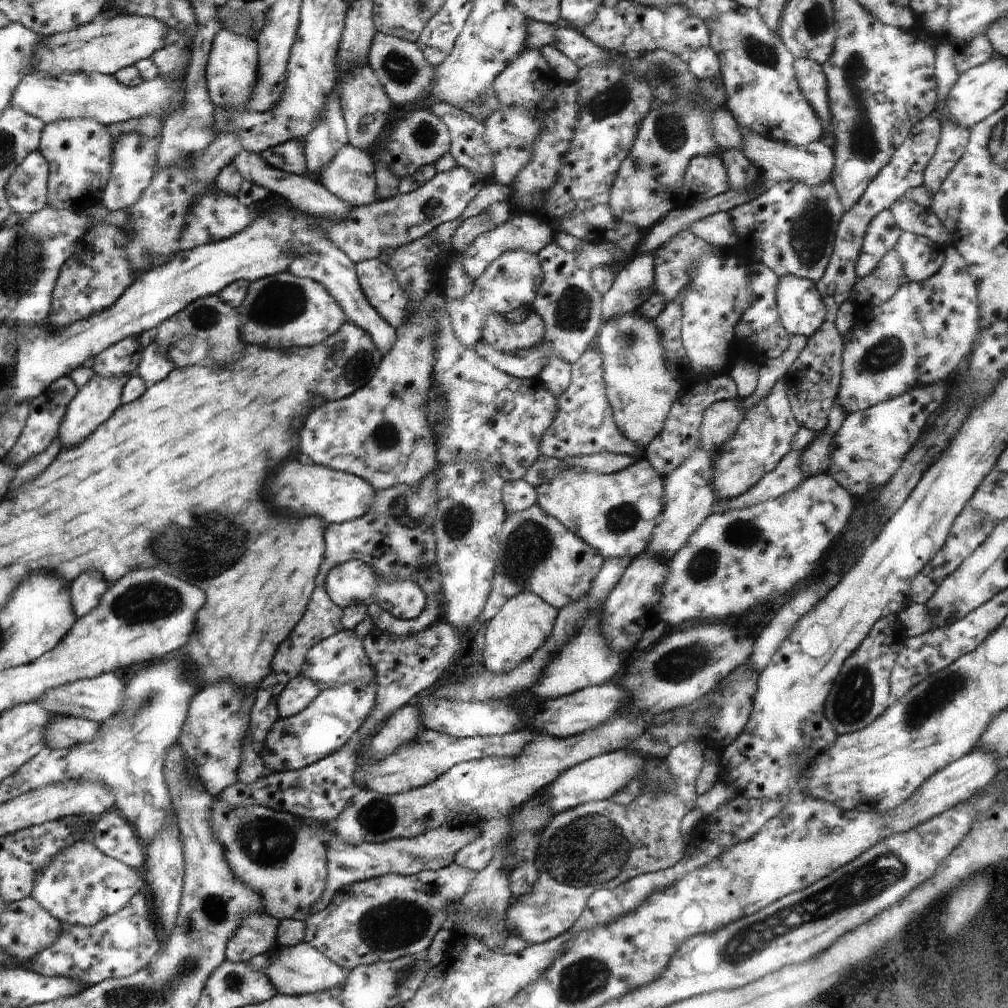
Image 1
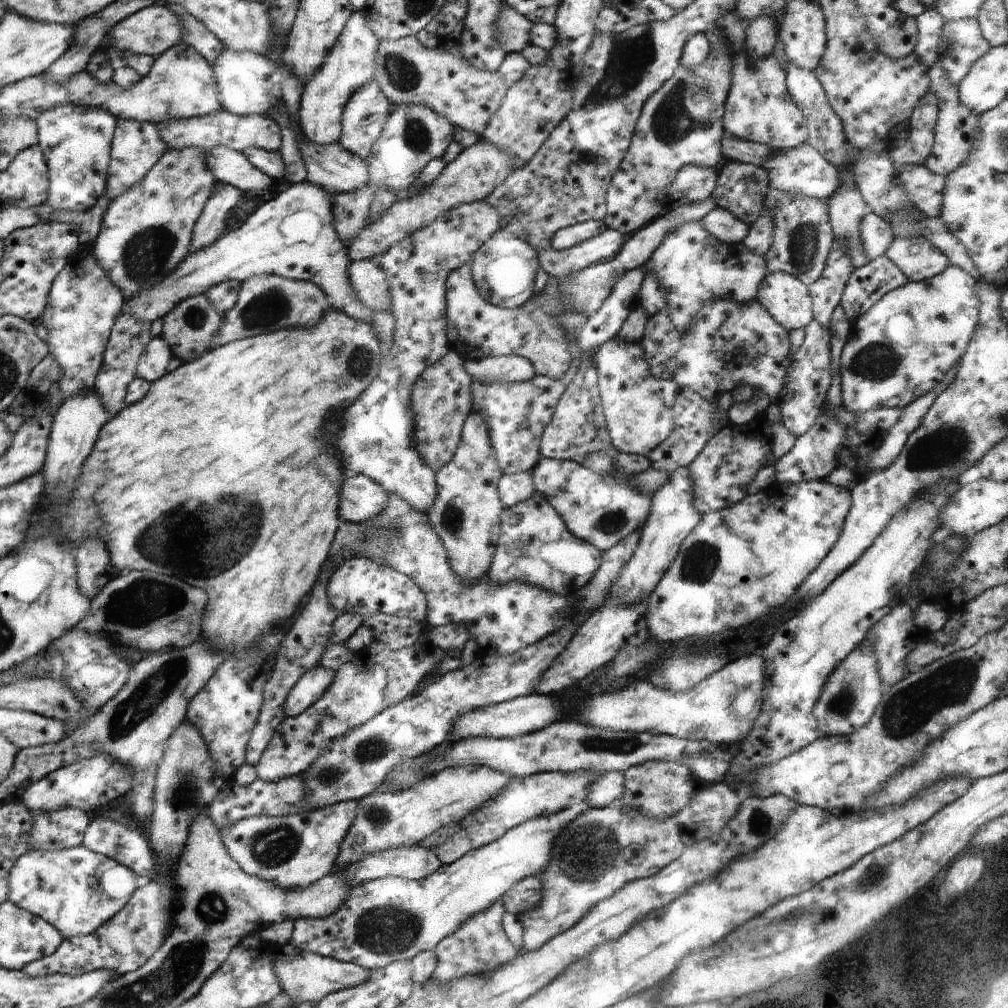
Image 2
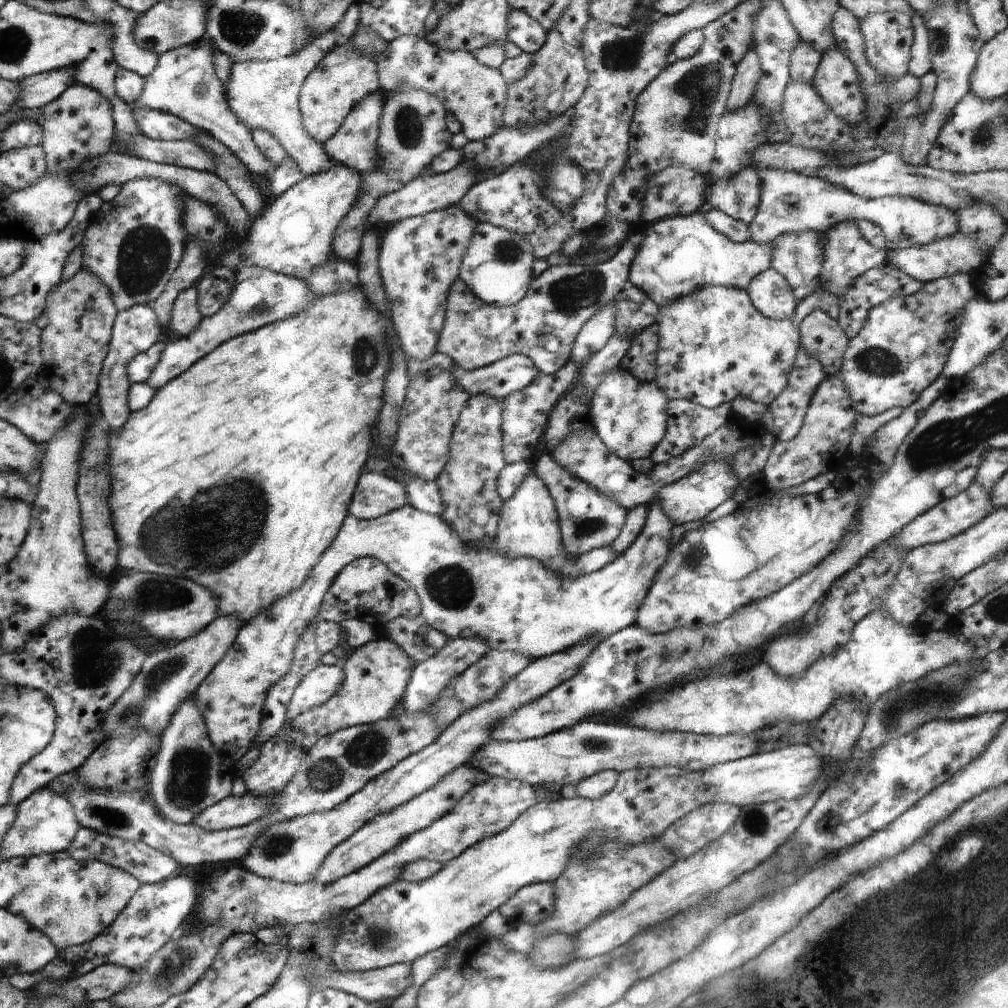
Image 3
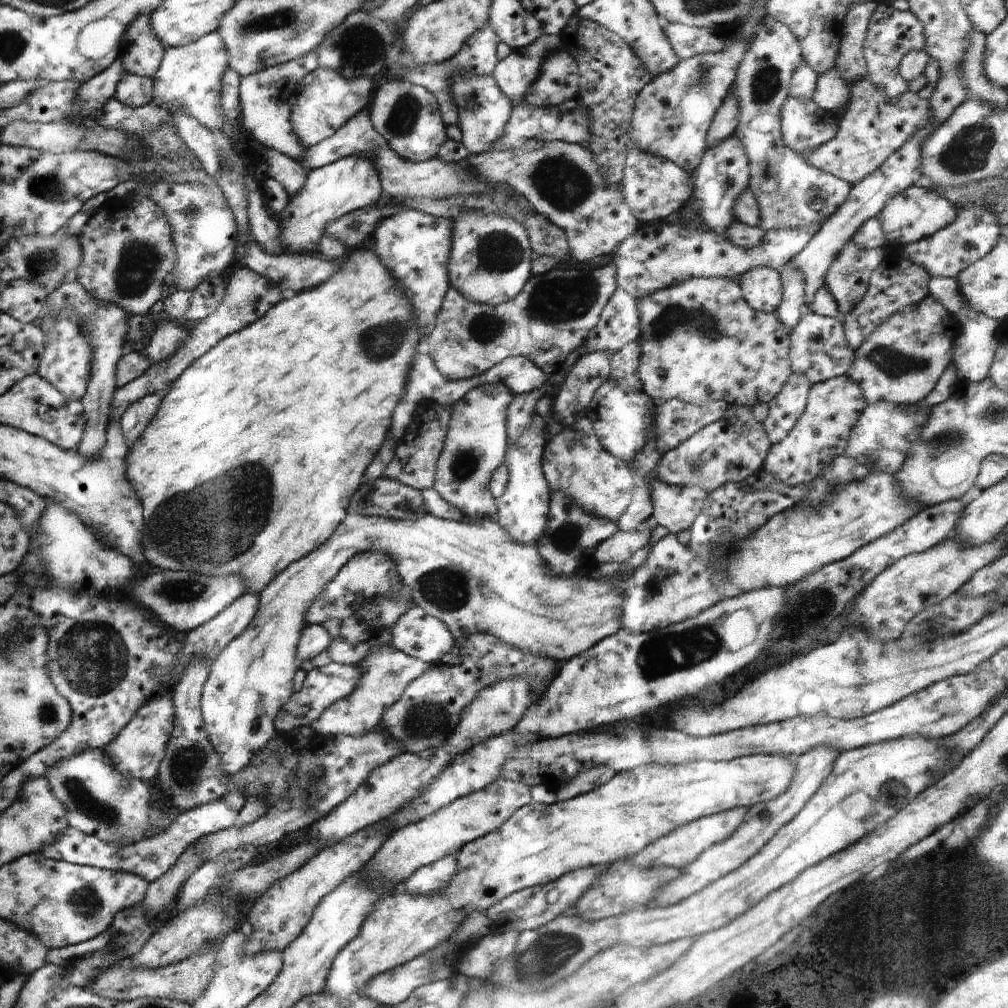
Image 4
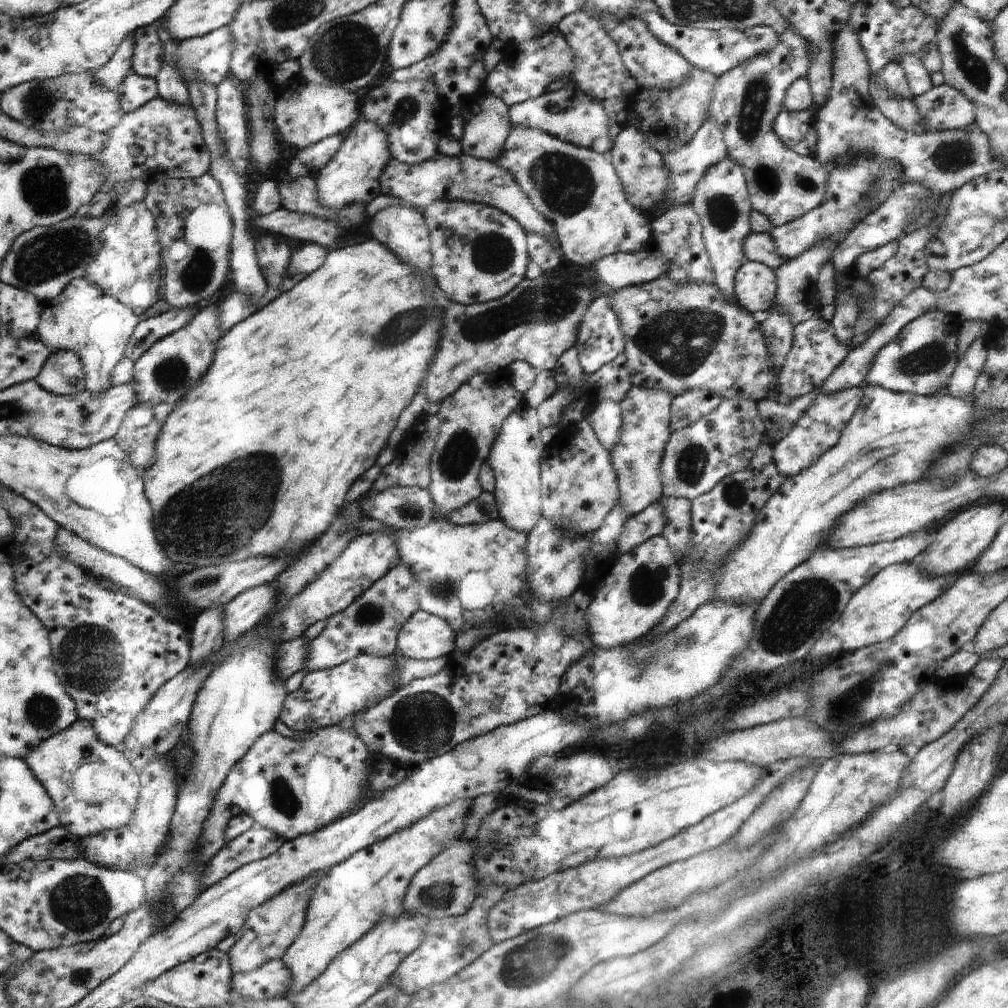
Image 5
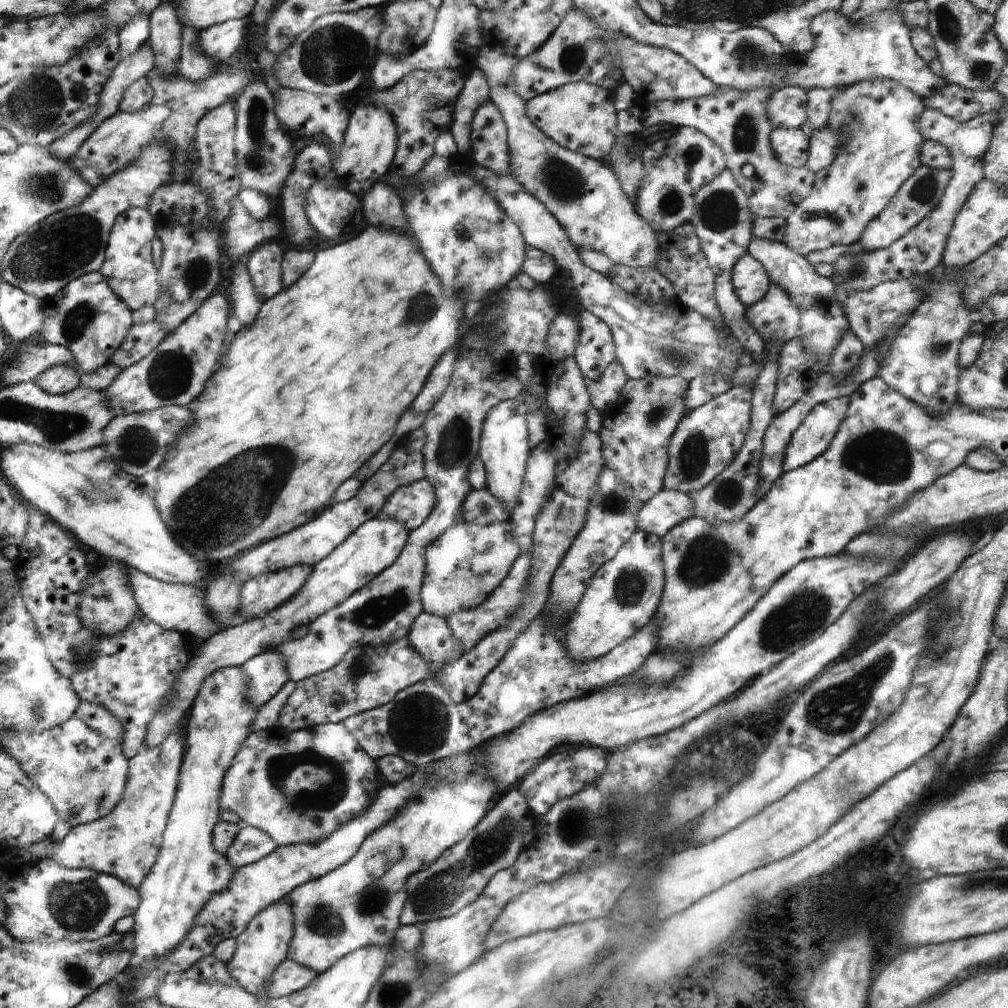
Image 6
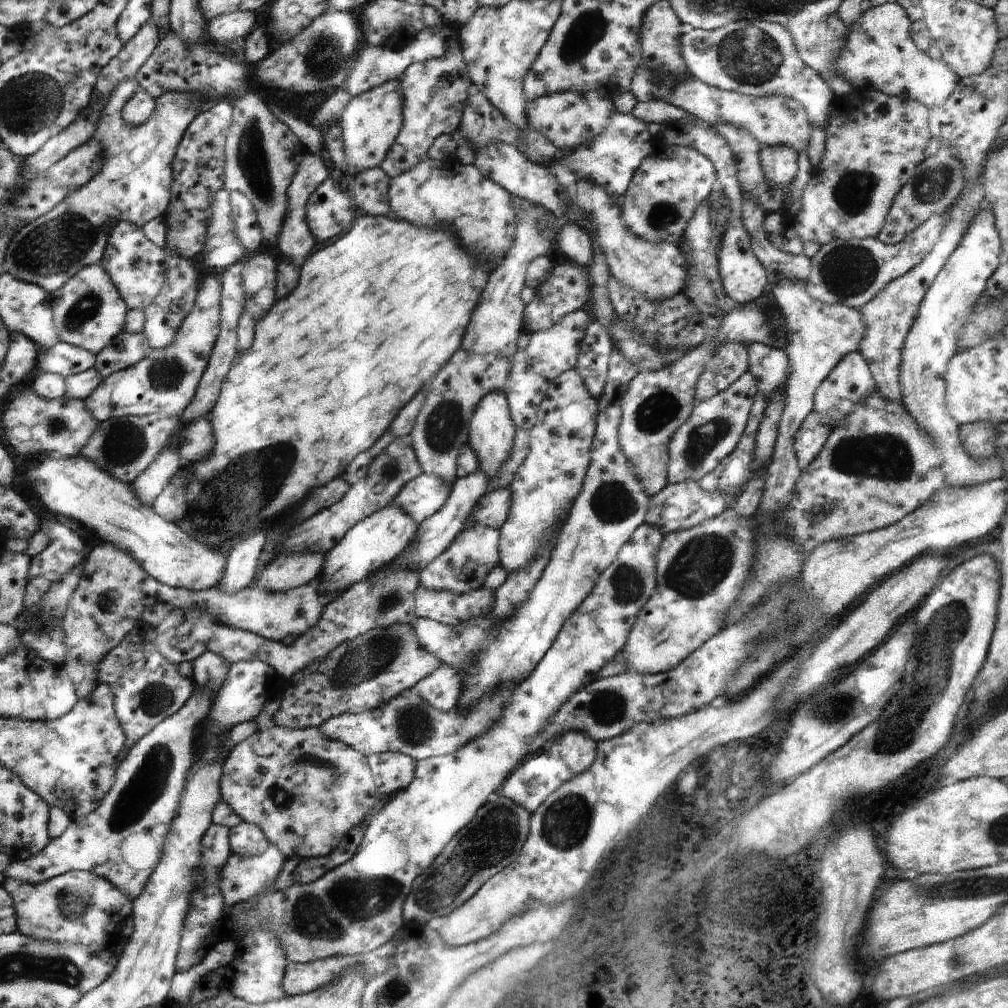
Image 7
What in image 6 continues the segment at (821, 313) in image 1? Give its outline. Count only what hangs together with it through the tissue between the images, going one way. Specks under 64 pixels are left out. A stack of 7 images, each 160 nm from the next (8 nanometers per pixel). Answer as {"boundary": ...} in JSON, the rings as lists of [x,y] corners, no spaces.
{"boundary":[[[744,252],[732,268],[732,288],[740,303],[745,307],[758,303],[770,286],[770,279],[763,265],[748,252]]]}

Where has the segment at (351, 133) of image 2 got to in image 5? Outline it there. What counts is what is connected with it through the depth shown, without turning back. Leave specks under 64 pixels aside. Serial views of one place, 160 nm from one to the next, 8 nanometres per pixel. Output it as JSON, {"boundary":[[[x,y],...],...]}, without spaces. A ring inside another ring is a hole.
{"boundary":[[[346,132],[338,133],[312,146],[300,149],[289,165],[289,177],[313,177],[328,164],[344,144]],[[438,150],[438,154],[432,159],[417,165],[409,165],[391,155],[379,179],[382,194],[395,196],[400,202],[415,209],[427,207],[444,199],[490,205],[511,216],[521,224],[527,234],[544,233],[557,242],[553,226],[538,214],[532,201],[515,181],[513,174],[508,169],[498,166],[495,161],[477,159],[463,152],[455,157],[447,157]]]}

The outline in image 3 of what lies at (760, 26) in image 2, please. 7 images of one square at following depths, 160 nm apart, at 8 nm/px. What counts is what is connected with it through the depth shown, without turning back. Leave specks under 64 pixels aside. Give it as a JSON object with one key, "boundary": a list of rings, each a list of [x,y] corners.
{"boundary":[[[751,48],[737,65],[725,110],[736,112],[736,110],[740,110],[742,106],[746,106],[748,102],[753,100],[760,74],[762,74],[762,70],[760,70],[758,56]]]}

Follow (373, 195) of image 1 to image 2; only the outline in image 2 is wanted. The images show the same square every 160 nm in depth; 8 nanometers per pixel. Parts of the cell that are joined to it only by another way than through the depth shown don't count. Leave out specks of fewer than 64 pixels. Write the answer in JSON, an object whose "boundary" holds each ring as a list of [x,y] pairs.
{"boundary":[[[299,135],[299,147],[307,168],[307,178],[313,185],[318,185],[326,190],[328,194],[351,193],[369,183],[369,165],[357,154],[345,149],[339,142],[329,145],[317,145],[310,142],[308,138]]]}

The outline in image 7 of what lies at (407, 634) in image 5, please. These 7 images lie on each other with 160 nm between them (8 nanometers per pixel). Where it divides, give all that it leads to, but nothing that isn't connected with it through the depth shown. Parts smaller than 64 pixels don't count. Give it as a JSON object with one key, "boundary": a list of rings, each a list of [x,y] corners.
{"boundary":[[[613,347],[612,352],[610,352],[605,388],[601,397],[597,399],[598,417],[592,442],[591,461],[580,494],[573,500],[568,516],[566,516],[566,520],[560,528],[549,563],[546,565],[539,581],[535,583],[535,587],[530,590],[527,600],[518,605],[510,617],[504,617],[496,621],[490,612],[471,621],[457,624],[456,627],[432,619],[413,616],[412,626],[415,628],[415,632],[424,648],[434,652],[443,664],[465,670],[467,686],[459,700],[460,706],[473,706],[484,695],[492,695],[495,688],[510,686],[510,684],[524,680],[552,646],[565,620],[590,594],[606,567],[614,562],[623,544],[631,537],[634,530],[645,522],[650,497],[642,490],[637,472],[631,467],[627,457],[624,456],[618,439],[618,426],[620,426],[621,420],[620,408],[623,404],[624,394],[628,384],[637,373],[636,364],[630,362],[630,358],[622,350]]]}

